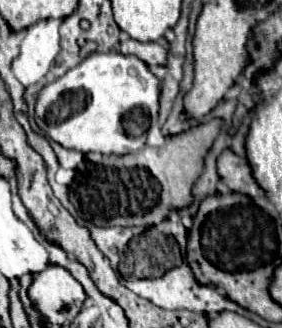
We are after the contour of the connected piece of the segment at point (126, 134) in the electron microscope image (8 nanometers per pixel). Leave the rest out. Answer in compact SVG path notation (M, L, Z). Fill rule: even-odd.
M117 51L109 53L91 53L85 57L75 69L69 69L57 81L45 85L39 93L35 107L37 125L57 143L67 149L77 149L83 153L115 153L125 155L129 151L139 149L139 137L147 133L151 121L159 117L159 97L161 97L161 81L147 63L143 63L135 55L123 55Z

